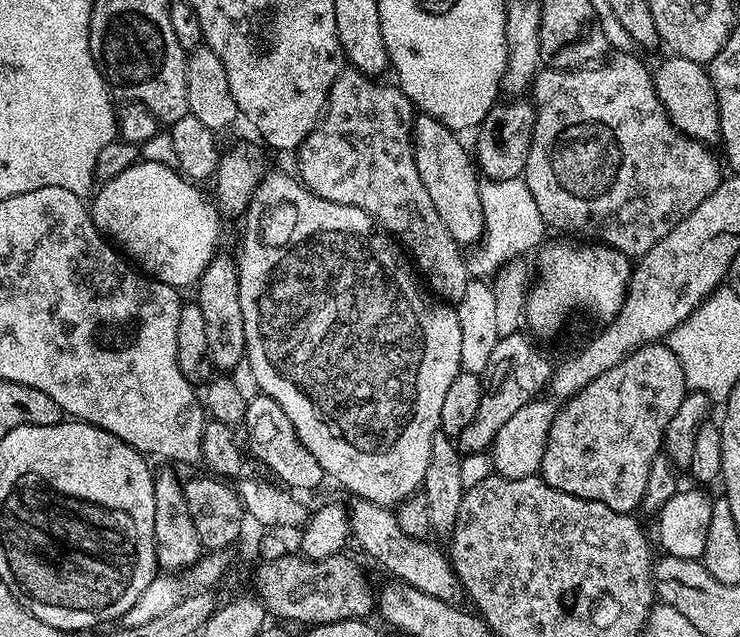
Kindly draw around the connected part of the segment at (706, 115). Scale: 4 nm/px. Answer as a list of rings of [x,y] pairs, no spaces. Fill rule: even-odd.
[[[669,55],[667,59],[654,68],[654,79],[656,93],[668,111],[672,125],[702,144],[715,145],[720,140],[720,111],[711,71],[703,64],[690,62],[690,58]]]

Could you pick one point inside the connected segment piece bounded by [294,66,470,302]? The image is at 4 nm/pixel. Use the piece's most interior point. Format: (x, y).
(360, 154)

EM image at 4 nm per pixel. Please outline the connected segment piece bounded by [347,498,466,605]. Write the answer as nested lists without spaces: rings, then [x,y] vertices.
[[[359,498],[351,501],[352,508],[347,509],[348,521],[352,527],[351,539],[360,543],[360,548],[372,560],[377,560],[389,573],[389,577],[398,579],[404,584],[422,590],[422,594],[430,594],[433,598],[442,598],[442,602],[459,605],[466,593],[460,579],[452,571],[449,559],[439,552],[427,539],[415,540],[398,526],[398,518],[391,507],[374,504]]]

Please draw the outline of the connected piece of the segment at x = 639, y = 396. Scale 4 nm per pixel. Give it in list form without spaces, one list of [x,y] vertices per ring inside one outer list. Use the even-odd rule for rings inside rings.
[[[667,343],[647,344],[634,350],[625,360],[618,362],[618,366],[610,366],[610,370],[598,374],[594,382],[557,407],[546,438],[539,475],[550,486],[566,494],[602,502],[615,512],[635,513],[635,508],[639,509],[644,502],[650,466],[654,466],[654,458],[661,455],[666,426],[670,426],[670,418],[674,418],[688,393],[682,362],[678,362],[674,350],[670,350]]]

